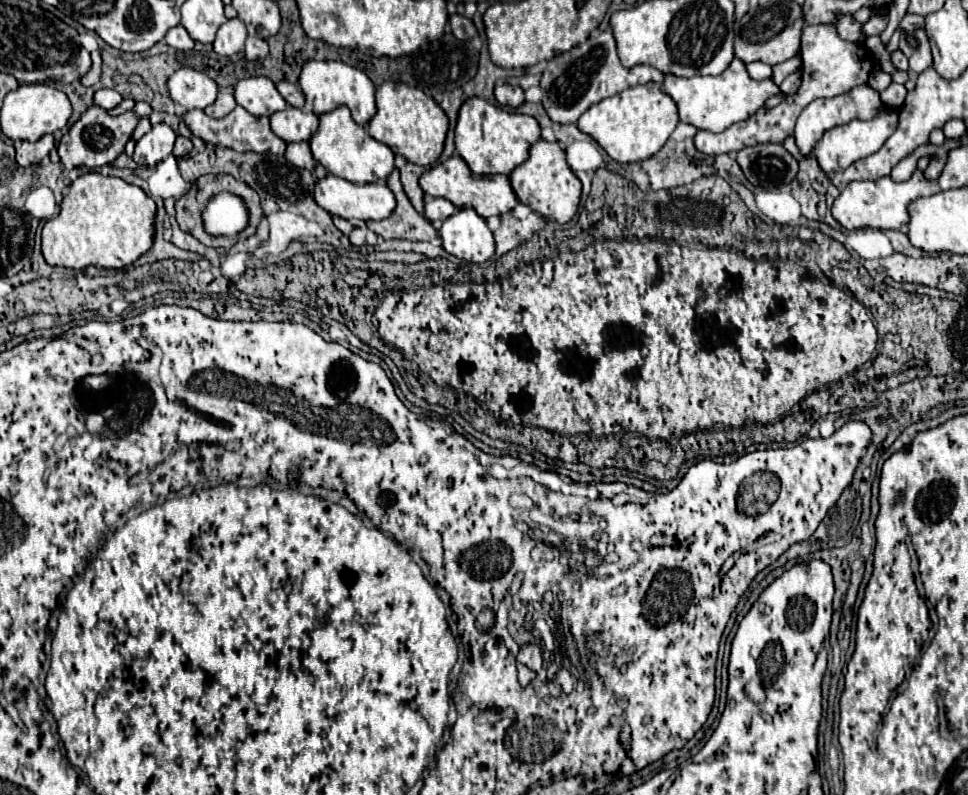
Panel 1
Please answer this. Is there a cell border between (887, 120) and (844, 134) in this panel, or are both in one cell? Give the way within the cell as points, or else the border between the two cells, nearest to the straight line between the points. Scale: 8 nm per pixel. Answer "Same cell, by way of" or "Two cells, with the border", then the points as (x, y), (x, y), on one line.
Same cell, by way of (866, 132)

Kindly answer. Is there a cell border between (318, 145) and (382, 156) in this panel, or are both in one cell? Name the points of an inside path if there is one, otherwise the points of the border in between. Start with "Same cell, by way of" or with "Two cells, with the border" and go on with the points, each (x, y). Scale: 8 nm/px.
Same cell, by way of (365, 157)

